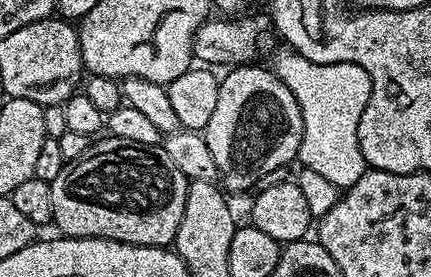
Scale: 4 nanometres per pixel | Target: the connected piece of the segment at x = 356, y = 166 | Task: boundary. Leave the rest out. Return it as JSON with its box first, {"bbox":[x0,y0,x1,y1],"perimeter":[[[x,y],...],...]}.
{"bbox":[269,50,371,190],"perimeter":[[[294,50],[287,52],[276,51],[269,61],[269,67],[275,73],[275,77],[297,98],[297,106],[301,110],[303,119],[303,137],[297,157],[298,163],[303,163],[315,176],[320,176],[327,184],[332,184],[338,190],[346,190],[368,171],[369,166],[363,160],[361,146],[357,142],[357,122],[361,122],[361,114],[365,106],[371,100],[371,79],[361,66],[356,64],[345,64],[342,62],[320,62],[317,60],[306,60]]]}

